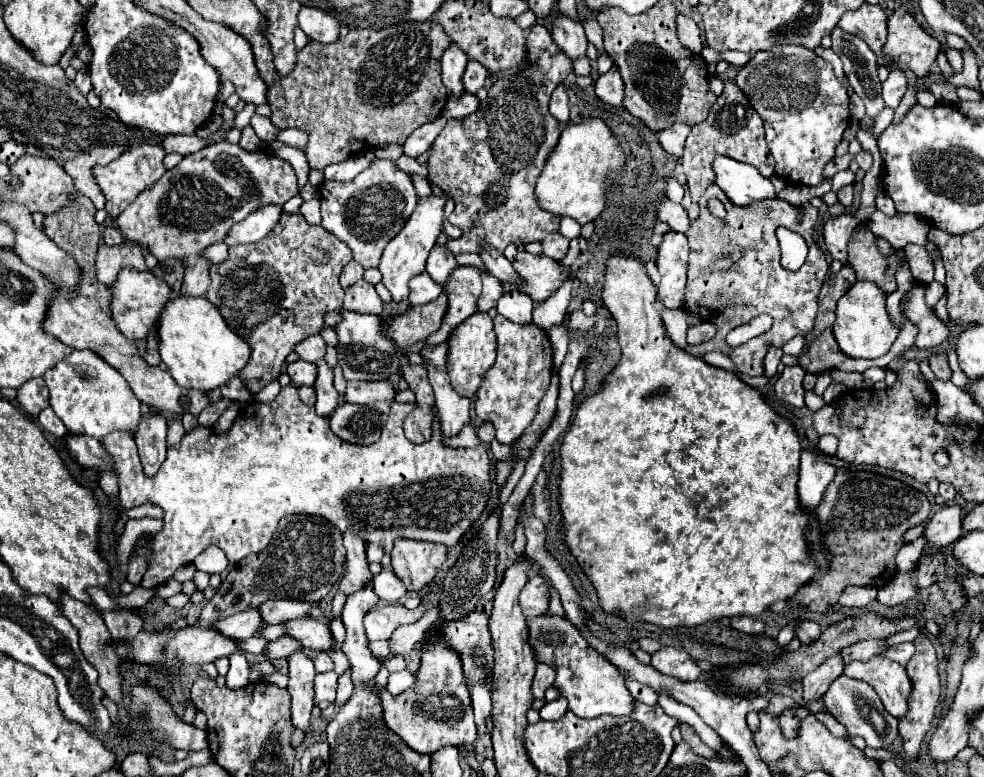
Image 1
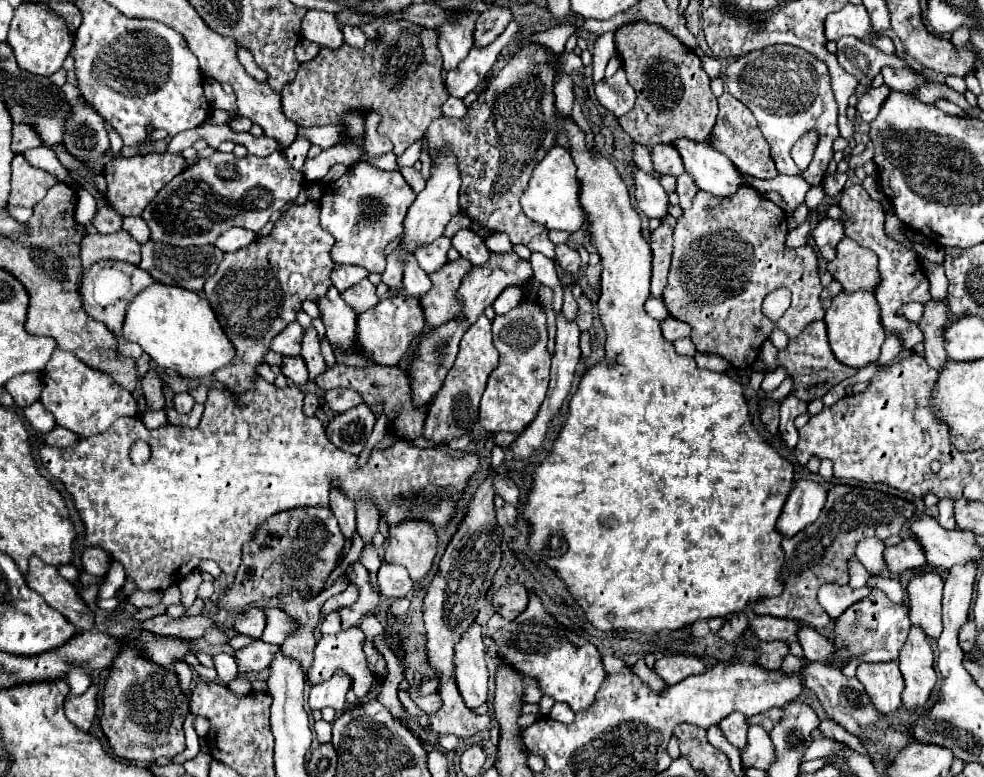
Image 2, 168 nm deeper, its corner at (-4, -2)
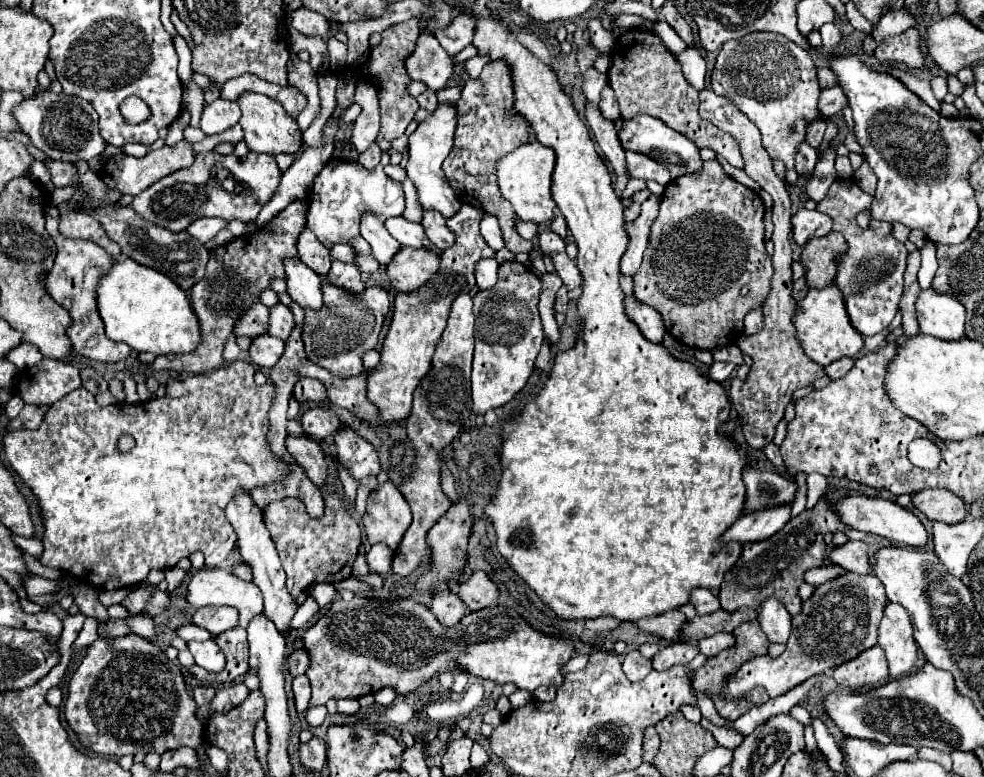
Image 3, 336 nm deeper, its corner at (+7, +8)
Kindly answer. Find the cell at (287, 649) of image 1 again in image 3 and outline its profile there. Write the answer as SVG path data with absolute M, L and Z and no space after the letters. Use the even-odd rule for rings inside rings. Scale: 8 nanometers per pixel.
M241 626L227 630L223 634L217 636L217 644L221 646L221 650L225 652L227 664L225 670L219 674L209 674L205 670L193 670L189 668L189 672L201 682L201 684L227 684L233 682L235 678L239 678L241 674L245 674L249 670L249 656L247 656L247 638L245 638L245 630Z

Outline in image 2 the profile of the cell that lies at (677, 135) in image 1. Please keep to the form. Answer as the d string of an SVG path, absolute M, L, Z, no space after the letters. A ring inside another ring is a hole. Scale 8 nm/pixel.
M656 144L652 150L652 162L660 174L680 176L684 172L684 162L680 160L680 152L676 152L674 144Z

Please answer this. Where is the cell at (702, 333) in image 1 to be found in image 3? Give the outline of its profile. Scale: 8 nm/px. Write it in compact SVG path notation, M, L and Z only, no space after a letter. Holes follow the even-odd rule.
M627 296L625 298L625 314L629 314L629 320L633 320L637 324L637 328L649 342L663 340L665 328L661 322L661 314L657 314L657 310L637 302L633 296Z

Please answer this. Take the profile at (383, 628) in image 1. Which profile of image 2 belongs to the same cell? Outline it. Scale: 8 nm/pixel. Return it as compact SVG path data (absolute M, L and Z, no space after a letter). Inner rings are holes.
M360 626L344 630L336 636L322 636L314 650L314 664L308 672L310 684L328 680L338 668L349 670L355 682L355 694L363 697L374 684L374 676L368 669L363 651L364 632Z

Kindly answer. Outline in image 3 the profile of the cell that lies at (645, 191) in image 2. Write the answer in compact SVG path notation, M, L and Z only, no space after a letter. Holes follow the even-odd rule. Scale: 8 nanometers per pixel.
M591 102L585 104L585 120L595 136L595 142L599 144L601 152L607 156L607 160L613 164L613 170L617 176L627 178L627 170L625 170L625 152L621 148L621 142L617 138L617 130L615 126L605 120L599 112L599 108Z

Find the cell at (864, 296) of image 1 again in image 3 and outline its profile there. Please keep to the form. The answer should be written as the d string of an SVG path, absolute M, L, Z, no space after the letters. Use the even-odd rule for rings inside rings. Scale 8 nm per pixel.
M835 284L827 288L809 288L807 296L797 302L797 310L793 316L793 326L801 348L813 362L827 366L843 356L857 356L863 348L863 336L849 324L849 316L843 304L843 296Z

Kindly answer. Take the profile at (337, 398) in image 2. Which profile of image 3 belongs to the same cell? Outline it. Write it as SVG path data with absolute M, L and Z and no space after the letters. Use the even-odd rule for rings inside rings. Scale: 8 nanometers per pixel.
M305 378L305 380L299 380L295 386L293 386L293 394L291 394L297 402L323 402L327 400L327 392L323 388L323 384L319 380L313 380L313 378Z

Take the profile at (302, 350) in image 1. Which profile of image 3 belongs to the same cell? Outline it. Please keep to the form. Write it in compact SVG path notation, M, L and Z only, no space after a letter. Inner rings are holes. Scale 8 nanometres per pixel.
M261 302L253 304L237 320L237 330L233 330L233 334L235 336L255 338L257 334L265 334L267 332L267 322L269 322L269 308L263 306Z

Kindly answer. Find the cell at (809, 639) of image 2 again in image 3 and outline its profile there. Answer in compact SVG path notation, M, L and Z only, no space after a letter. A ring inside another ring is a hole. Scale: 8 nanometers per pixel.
M765 598L765 602L757 608L757 624L767 634L769 642L787 642L791 632L791 616L785 606L777 602L777 598Z

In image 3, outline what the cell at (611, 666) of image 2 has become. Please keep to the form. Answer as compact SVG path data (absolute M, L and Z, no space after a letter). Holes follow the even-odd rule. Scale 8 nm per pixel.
M575 654L575 656L569 658L569 662L565 662L565 664L561 666L559 672L561 672L563 676L567 676L569 672L577 672L577 670L585 668L585 664L587 664L587 654Z

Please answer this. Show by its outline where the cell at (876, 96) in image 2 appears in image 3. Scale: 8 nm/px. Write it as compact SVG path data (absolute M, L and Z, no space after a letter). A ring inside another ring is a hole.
M837 86L821 90L821 98L819 98L821 118L831 118L833 114L839 114L845 106L847 106L847 98L843 90L839 90Z

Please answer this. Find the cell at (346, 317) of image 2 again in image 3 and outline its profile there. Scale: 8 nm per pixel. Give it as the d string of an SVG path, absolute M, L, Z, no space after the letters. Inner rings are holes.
M285 258L285 282L287 294L293 302L303 308L321 308L321 276L315 274L303 262L293 262L293 258Z

